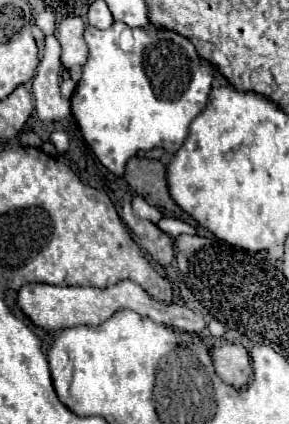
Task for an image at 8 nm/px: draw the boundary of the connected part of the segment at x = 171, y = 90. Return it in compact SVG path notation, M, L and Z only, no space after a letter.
M113 23L105 31L87 27L85 41L89 47L89 61L85 63L83 77L71 97L71 111L99 161L115 175L123 175L127 159L139 149L147 151L161 147L175 153L187 137L191 119L207 105L213 81L211 63L201 59L193 43L183 35L153 25L149 25L149 29L131 29L125 23Z

